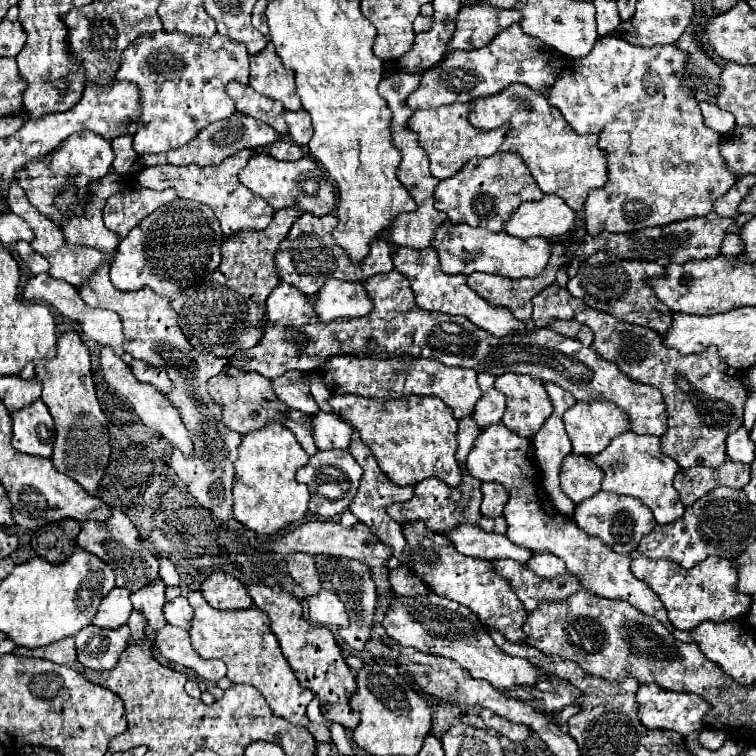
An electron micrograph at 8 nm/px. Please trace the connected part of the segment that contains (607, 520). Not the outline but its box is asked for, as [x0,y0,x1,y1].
[574,491,656,555]

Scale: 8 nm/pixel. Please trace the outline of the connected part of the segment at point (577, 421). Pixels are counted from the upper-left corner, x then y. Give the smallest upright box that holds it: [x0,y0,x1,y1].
[564,401,630,455]

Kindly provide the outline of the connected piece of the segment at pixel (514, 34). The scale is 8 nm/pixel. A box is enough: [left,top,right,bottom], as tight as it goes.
[406,25,570,109]

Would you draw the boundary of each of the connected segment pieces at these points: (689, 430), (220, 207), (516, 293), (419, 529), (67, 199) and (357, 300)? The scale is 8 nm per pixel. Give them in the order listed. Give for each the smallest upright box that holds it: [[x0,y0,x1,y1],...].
[[576,309,748,469],[138,149,274,235],[468,247,564,333],[402,521,526,643],[56,171,128,255],[308,279,372,323]]

